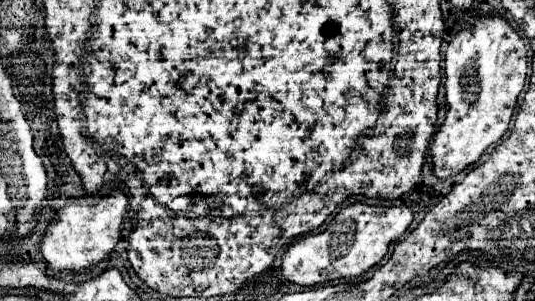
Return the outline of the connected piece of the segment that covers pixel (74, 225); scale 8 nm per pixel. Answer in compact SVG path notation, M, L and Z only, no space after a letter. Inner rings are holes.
M113 189L111 195L85 195L81 199L67 199L67 207L63 207L57 215L59 219L51 223L43 243L41 253L51 271L73 271L85 273L101 261L109 259L123 229L123 219L127 213L129 199Z

